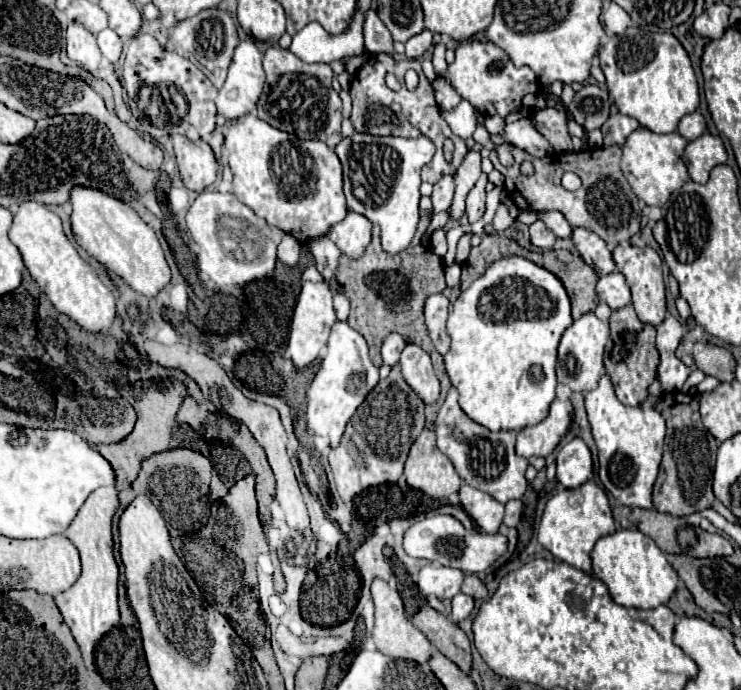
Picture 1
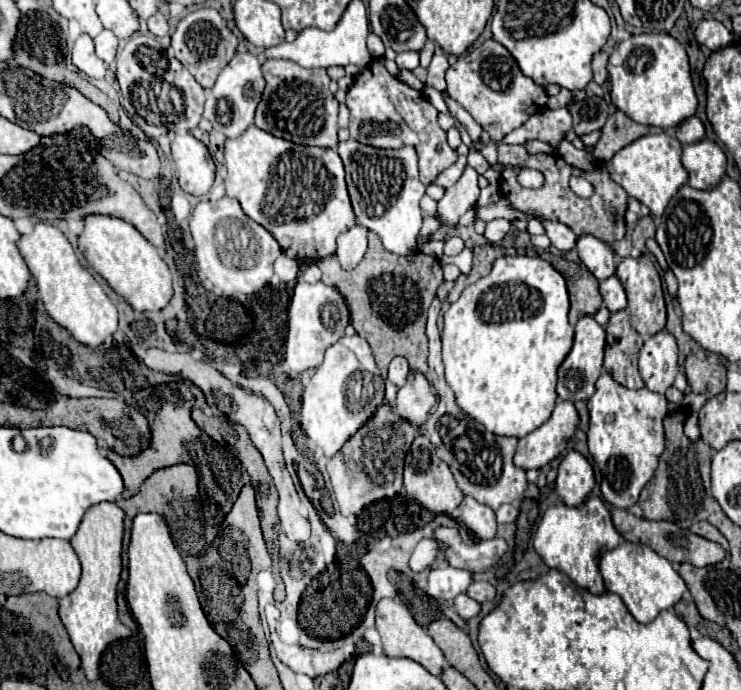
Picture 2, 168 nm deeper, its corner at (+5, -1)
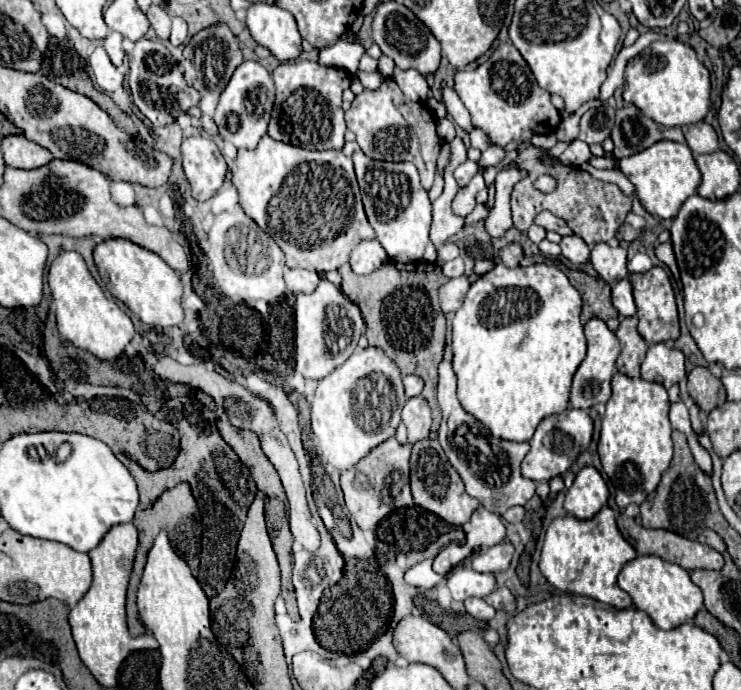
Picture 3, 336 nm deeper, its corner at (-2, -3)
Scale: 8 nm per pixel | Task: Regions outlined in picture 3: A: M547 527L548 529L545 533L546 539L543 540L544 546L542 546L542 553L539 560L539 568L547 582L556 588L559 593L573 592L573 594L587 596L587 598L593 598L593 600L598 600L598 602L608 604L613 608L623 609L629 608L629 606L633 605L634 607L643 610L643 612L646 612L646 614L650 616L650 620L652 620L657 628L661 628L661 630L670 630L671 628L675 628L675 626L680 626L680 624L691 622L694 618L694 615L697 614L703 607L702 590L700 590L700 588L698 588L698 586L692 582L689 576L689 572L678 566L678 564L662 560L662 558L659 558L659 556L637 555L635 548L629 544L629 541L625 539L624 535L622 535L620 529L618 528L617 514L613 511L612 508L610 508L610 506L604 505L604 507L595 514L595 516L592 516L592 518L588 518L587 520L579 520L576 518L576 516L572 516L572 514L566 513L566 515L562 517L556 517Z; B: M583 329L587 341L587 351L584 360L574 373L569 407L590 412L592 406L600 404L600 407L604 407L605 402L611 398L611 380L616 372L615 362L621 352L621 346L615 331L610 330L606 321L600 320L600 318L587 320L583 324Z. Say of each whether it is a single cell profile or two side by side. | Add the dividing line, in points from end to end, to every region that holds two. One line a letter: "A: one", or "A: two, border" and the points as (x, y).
A: two, border (637, 555), (630, 559), (616, 576), (617, 584), (629, 596), (633, 604)
B: one

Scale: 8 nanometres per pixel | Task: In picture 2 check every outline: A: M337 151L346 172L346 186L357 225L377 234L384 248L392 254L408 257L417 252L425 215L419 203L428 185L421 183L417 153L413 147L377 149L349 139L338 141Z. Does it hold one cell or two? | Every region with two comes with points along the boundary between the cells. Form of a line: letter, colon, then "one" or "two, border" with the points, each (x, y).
A: one

